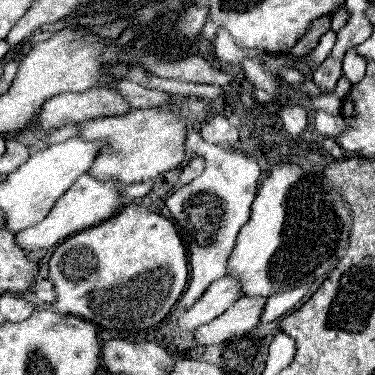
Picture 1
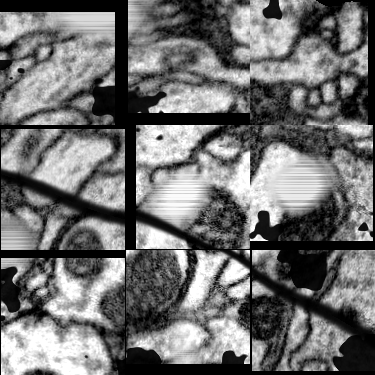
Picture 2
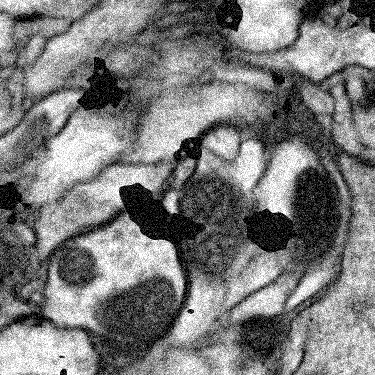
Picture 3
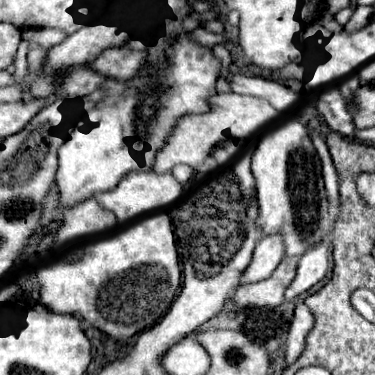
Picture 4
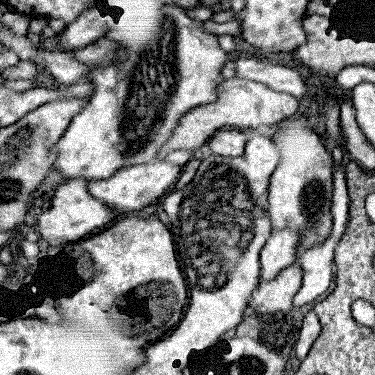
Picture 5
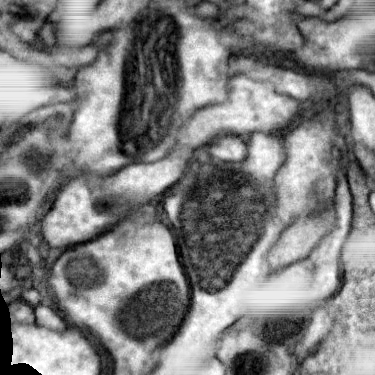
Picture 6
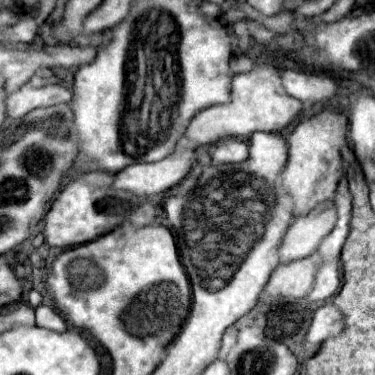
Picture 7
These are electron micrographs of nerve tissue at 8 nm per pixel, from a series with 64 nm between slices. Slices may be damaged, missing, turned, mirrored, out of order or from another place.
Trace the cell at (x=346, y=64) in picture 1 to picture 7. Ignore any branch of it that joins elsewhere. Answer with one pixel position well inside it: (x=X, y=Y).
(x=372, y=133)

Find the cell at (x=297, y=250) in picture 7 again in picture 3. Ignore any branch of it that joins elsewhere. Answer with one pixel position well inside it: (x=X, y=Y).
(x=262, y=271)

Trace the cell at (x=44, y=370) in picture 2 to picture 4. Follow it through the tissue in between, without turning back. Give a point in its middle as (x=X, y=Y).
(x=27, y=360)

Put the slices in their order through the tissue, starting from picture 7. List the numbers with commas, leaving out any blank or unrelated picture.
7, 6, 5, 4, 3, 2, 1

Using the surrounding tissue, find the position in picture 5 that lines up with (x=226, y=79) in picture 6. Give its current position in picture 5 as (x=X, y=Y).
(x=228, y=80)

